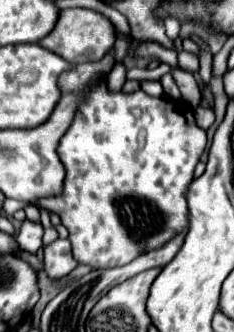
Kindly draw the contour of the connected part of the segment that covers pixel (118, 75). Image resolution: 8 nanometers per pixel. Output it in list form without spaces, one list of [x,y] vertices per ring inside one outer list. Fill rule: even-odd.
[[[119,63],[113,71],[111,71],[111,75],[109,75],[109,79],[107,79],[107,89],[111,91],[111,93],[117,93],[121,87],[123,87],[123,83],[125,83],[125,67]]]

